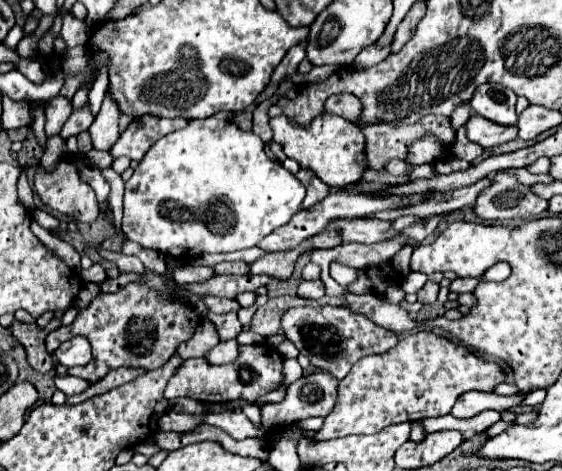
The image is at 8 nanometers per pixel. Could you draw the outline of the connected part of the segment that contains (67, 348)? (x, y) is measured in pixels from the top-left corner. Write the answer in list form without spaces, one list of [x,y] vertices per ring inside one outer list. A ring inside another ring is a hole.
[[[75,336],[67,342],[63,342],[55,350],[55,358],[59,364],[71,368],[71,366],[87,366],[91,362],[91,344],[83,336]]]

